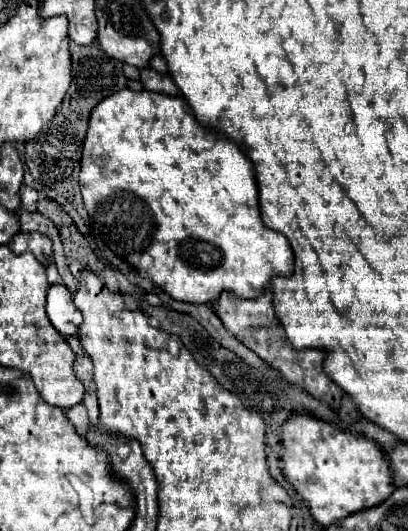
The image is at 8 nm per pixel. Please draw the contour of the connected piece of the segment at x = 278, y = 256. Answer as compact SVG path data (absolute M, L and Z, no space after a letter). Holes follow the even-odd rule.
M117 90L115 94L103 98L91 112L89 116L89 126L83 142L83 156L81 156L81 174L79 174L79 188L81 196L85 202L85 210L91 212L91 228L99 232L101 240L109 246L109 250L123 258L129 266L133 266L143 278L153 280L161 290L165 290L169 296L175 300L191 302L191 304L205 304L205 302L215 302L223 290L233 292L235 296L243 298L257 298L265 286L269 286L273 276L289 276L293 272L293 252L285 236L279 232L267 228L261 220L261 208L259 208L259 188L255 180L255 170L253 164L247 160L247 156L237 148L237 144L227 142L225 136L221 136L215 130L209 130L201 126L193 112L191 106L179 98L179 96L167 96L159 92L147 92L147 90ZM141 258L151 258L149 266L141 264Z

